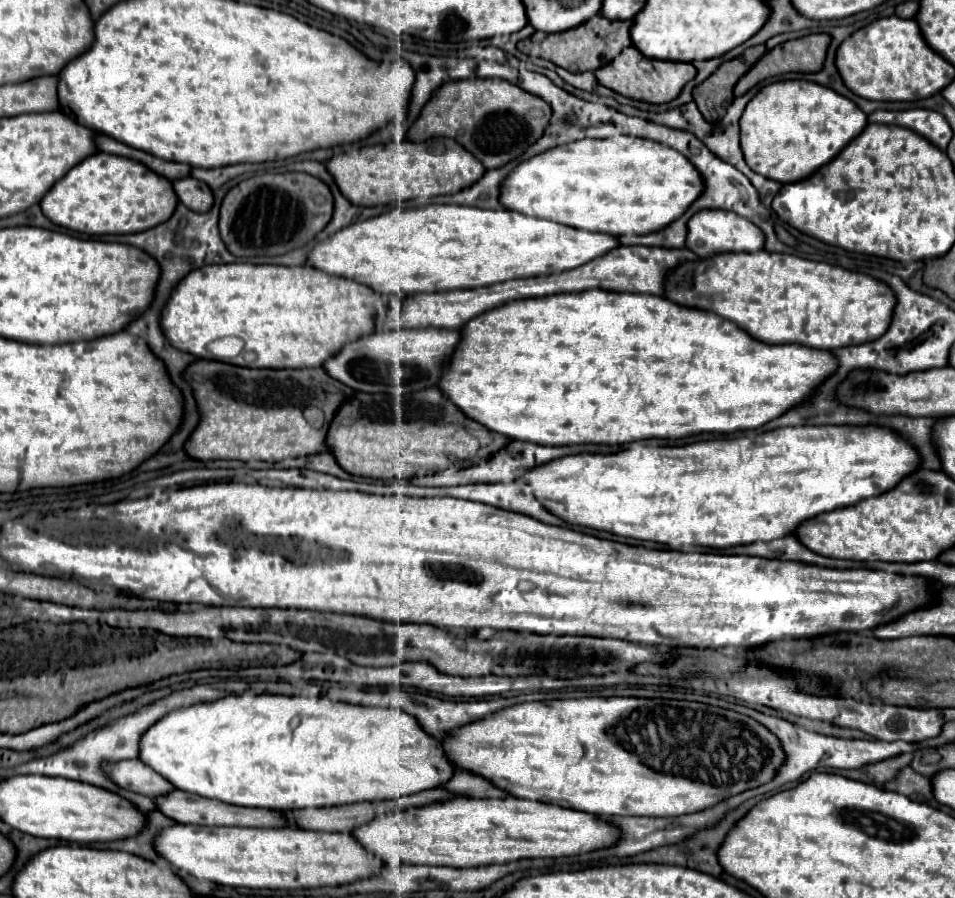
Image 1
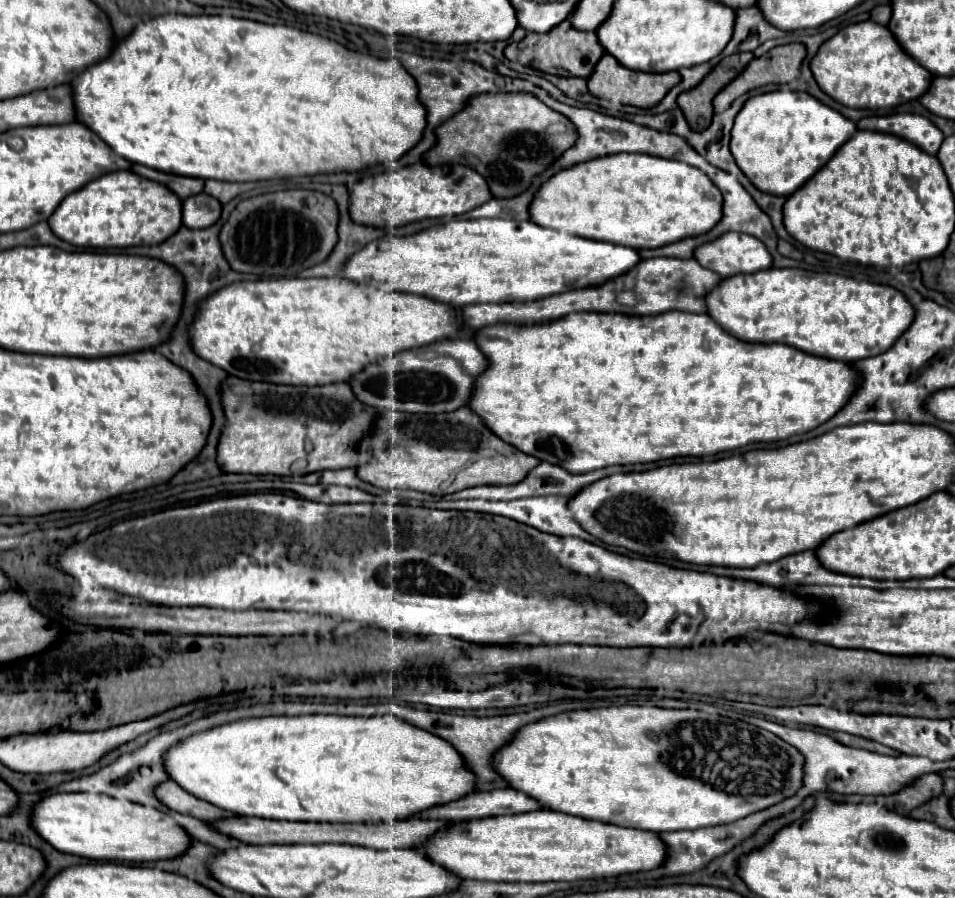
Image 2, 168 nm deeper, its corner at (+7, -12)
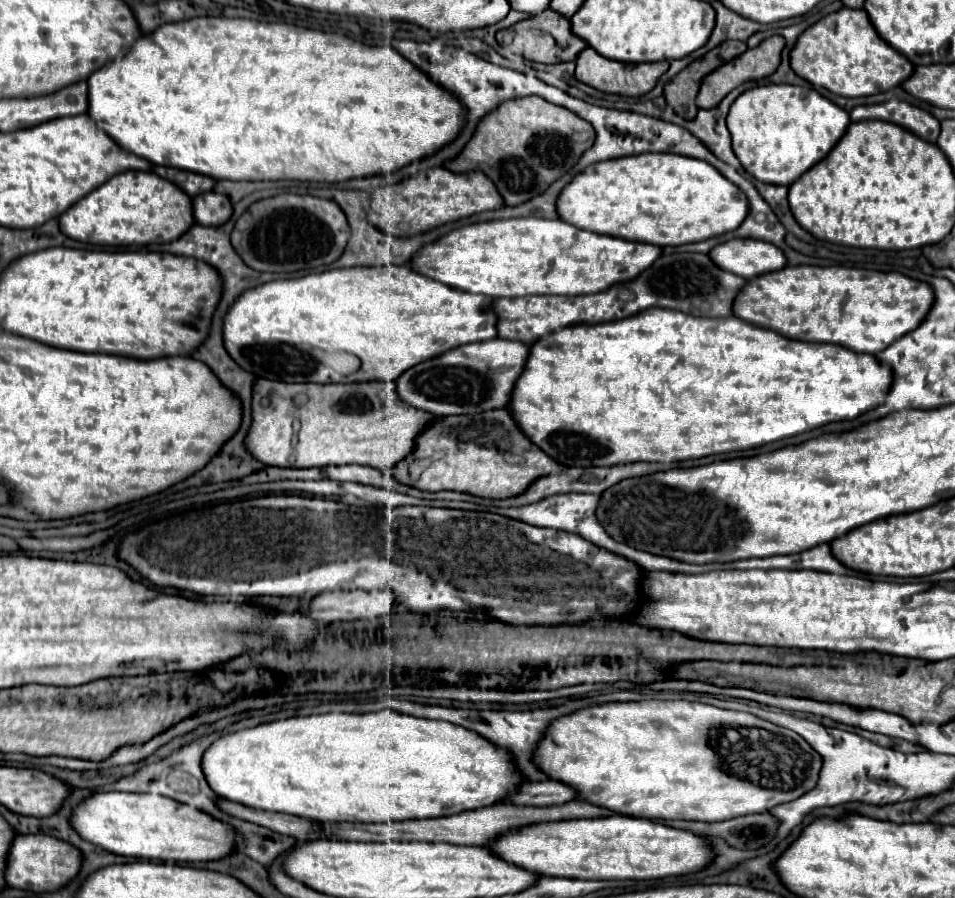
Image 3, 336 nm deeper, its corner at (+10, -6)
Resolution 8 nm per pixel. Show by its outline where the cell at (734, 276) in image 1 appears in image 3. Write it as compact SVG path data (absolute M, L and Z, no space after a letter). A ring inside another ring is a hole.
M787 266L783 270L751 278L739 292L733 310L737 318L743 318L745 322L751 322L755 326L775 330L787 338L805 342L833 342L853 352L877 354L901 336L913 332L917 324L925 320L933 302L933 288L927 282L907 278L899 272L877 272L845 266Z

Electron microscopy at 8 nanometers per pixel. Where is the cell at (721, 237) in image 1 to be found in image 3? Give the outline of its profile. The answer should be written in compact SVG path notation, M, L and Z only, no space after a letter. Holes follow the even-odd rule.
M729 240L711 250L713 262L741 278L753 278L787 266L781 248L761 240Z

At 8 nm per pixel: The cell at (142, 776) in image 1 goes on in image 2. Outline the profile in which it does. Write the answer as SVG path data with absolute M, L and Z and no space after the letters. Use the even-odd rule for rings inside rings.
M172 780L158 784L154 788L154 796L164 806L168 806L170 810L194 816L198 820L208 822L208 820L216 820L216 818L222 818L222 816L232 816L232 814L224 814L222 810L216 810L216 806L208 806L208 802L200 802L200 798L188 796L188 792L180 790L180 786L176 786L176 782L172 782Z

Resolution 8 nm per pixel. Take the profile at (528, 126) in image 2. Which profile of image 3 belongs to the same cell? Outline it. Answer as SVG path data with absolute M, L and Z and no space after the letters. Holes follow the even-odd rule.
M525 96L517 100L507 100L501 104L495 112L487 114L471 138L471 142L465 146L465 150L459 154L459 158L451 160L445 164L451 172L469 172L469 170L479 170L485 172L501 192L503 200L507 206L519 206L535 196L541 196L555 180L565 176L583 156L585 150L589 150L595 142L595 128L579 118L577 114L569 112L563 106L551 104L539 96Z

